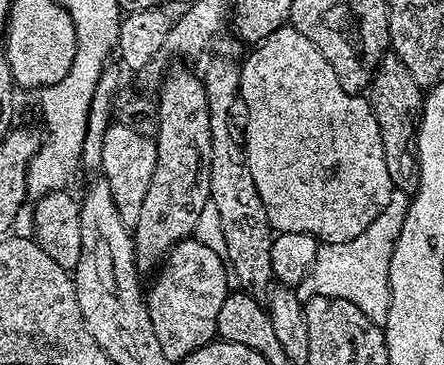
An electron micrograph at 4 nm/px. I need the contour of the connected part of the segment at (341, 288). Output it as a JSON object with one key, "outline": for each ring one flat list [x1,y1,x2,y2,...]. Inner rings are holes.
{"outline":[[394,190,391,204,375,216,375,221,367,227,367,232,359,232,355,240,347,240,343,244,327,242,318,245,315,264,311,272,296,286,297,298,307,303,315,296,327,296,347,300,379,327,384,327,391,308,391,292,389,291,389,269,391,256,395,252,395,244,399,240,399,232,403,232,403,220,407,220,410,195,402,190]]}

